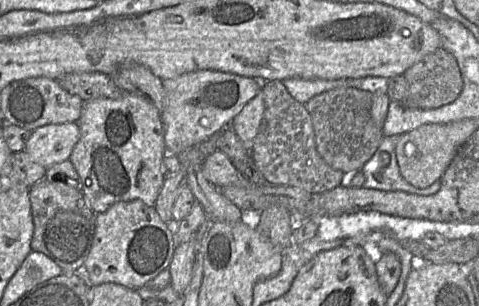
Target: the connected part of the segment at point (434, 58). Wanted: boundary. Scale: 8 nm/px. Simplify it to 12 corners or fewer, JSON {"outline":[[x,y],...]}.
{"outline":[[442,47],[404,73],[412,109],[454,102],[463,89],[456,58]]}

